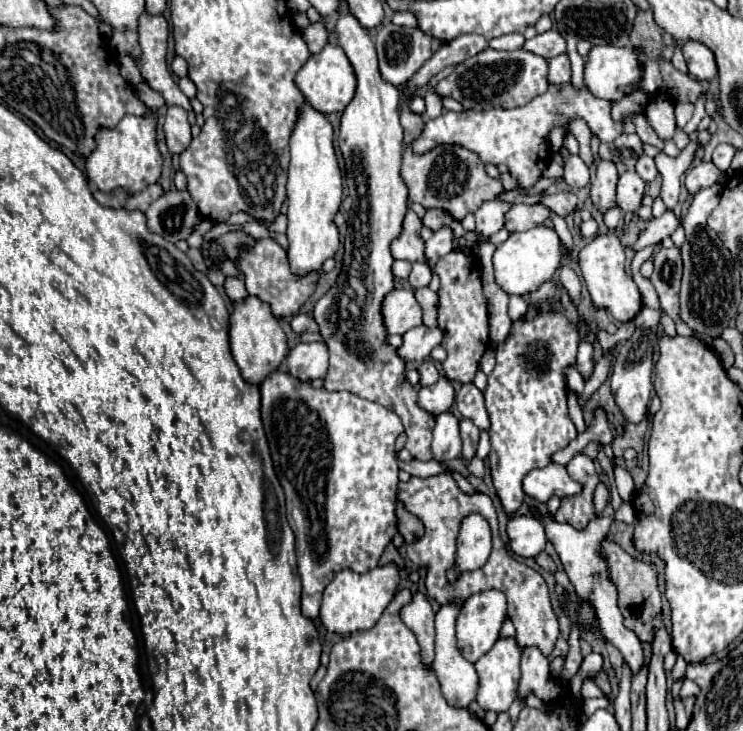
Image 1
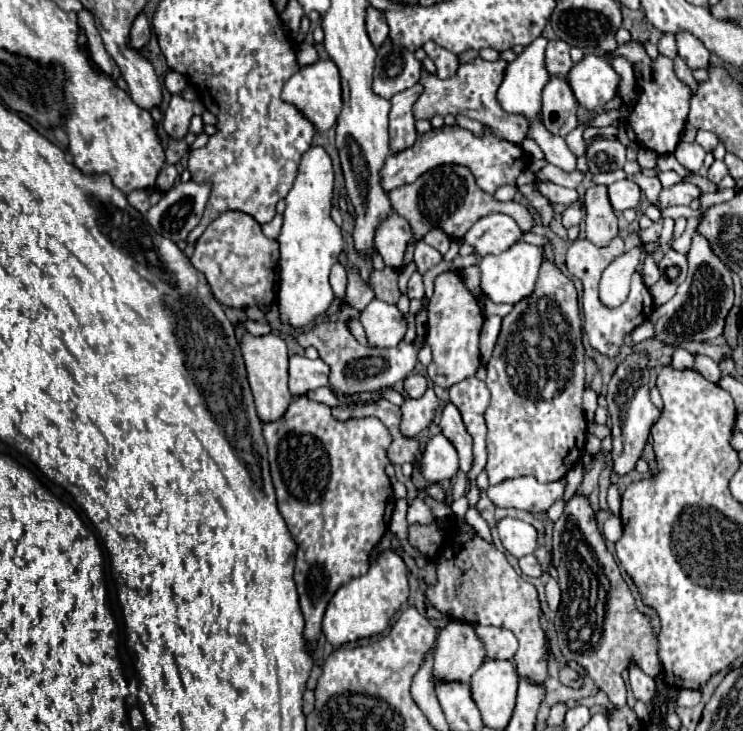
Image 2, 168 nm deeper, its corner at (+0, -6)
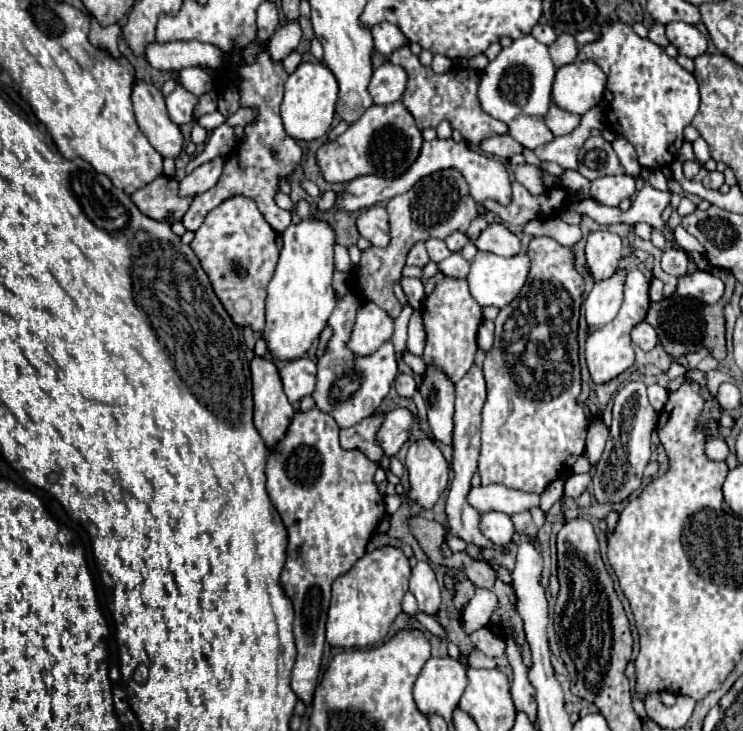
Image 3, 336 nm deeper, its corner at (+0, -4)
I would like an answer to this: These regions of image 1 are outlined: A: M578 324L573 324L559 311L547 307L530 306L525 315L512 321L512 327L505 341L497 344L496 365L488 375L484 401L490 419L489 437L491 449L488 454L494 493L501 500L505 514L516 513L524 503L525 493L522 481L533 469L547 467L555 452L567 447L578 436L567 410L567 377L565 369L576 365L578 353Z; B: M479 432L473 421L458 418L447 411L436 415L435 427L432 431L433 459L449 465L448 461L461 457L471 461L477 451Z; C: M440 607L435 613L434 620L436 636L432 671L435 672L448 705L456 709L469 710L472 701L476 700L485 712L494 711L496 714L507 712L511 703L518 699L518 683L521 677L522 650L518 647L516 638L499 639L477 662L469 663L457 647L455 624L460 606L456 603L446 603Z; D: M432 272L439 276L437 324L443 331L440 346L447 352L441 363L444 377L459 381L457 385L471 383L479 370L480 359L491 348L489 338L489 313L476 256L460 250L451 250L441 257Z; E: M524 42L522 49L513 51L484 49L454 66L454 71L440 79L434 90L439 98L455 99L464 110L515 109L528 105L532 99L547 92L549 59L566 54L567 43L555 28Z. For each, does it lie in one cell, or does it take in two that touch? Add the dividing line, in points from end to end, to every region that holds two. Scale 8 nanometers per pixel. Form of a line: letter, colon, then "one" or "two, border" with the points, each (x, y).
A: one
B: two, border (460, 419), (458, 421), (458, 431), (461, 439), (461, 456)
C: two, border (474, 664), (474, 669), (478, 676), (476, 699)
D: one
E: two, border (522, 48), (534, 52), (548, 61)

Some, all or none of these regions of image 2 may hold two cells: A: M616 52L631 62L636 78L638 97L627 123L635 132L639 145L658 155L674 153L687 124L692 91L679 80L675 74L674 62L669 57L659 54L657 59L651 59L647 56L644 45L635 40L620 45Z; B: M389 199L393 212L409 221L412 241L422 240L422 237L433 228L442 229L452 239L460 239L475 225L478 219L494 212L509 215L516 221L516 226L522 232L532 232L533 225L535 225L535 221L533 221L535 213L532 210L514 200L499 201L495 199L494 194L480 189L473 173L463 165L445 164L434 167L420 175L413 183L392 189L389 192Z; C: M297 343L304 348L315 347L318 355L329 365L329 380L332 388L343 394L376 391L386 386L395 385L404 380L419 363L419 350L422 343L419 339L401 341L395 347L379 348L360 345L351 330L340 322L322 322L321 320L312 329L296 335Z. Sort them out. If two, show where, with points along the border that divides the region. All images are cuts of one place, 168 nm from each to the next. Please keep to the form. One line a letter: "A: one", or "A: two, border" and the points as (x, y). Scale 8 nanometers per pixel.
A: one
B: one
C: one

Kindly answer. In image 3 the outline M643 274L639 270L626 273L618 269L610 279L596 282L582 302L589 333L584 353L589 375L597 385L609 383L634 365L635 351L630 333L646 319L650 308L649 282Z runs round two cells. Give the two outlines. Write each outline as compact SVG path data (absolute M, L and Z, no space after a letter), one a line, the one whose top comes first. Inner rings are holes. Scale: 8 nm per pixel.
M618 269L610 279L598 281L582 306L587 320L587 333L597 332L613 321L622 305L626 271Z
M639 270L626 274L624 296L622 305L618 310L617 316L613 318L604 328L598 329L597 332L591 333L586 339L585 357L591 379L597 385L609 383L616 379L623 371L627 371L635 361L635 351L633 350L632 338L630 333L637 324L646 319L647 312L650 308L649 300L649 282L644 273Z

